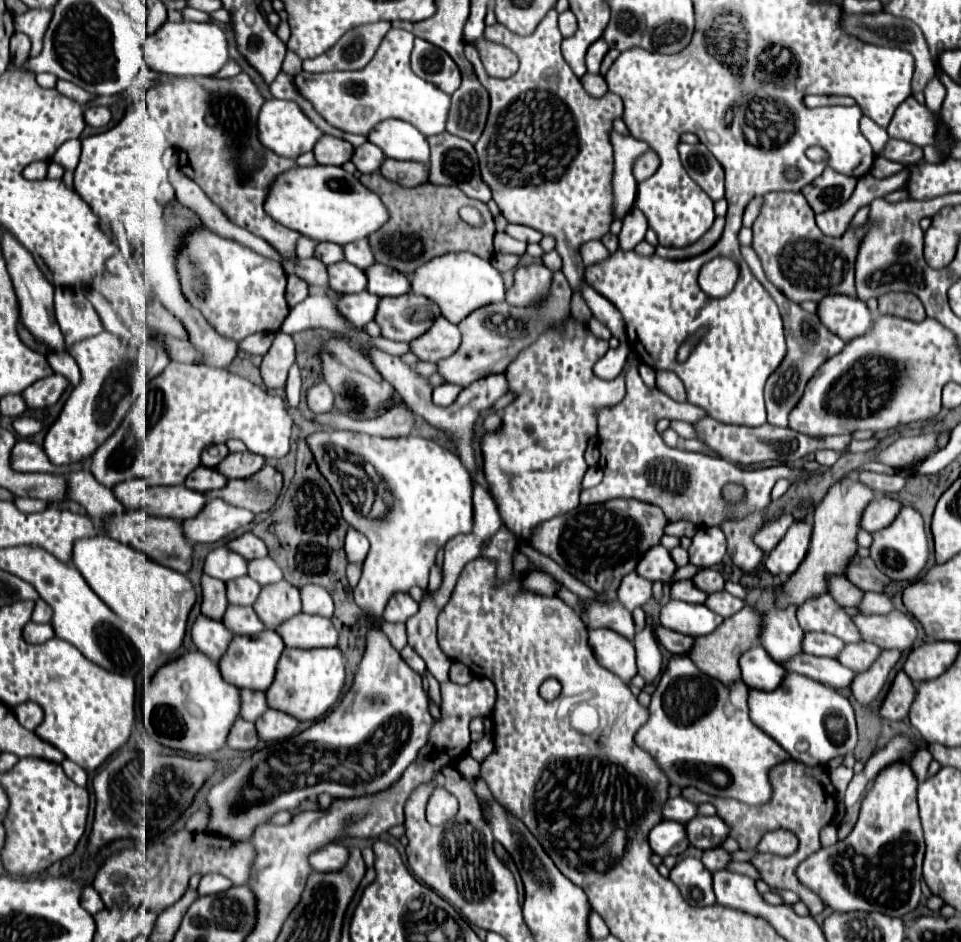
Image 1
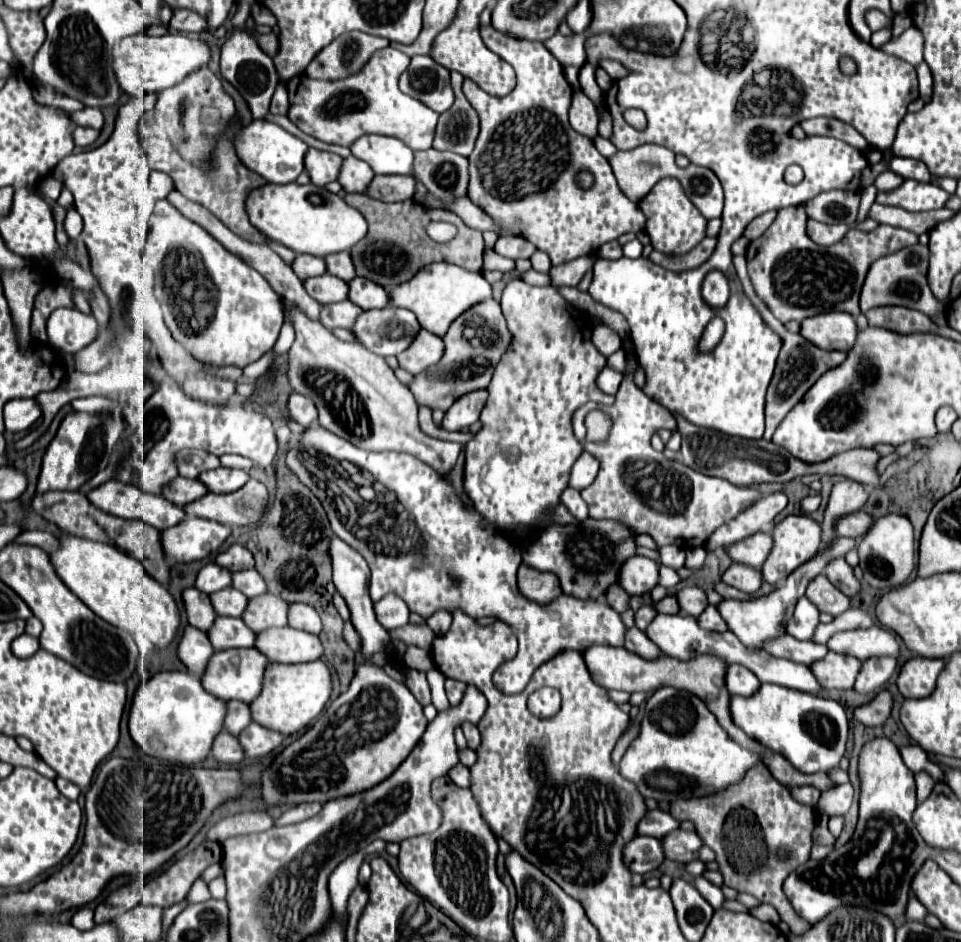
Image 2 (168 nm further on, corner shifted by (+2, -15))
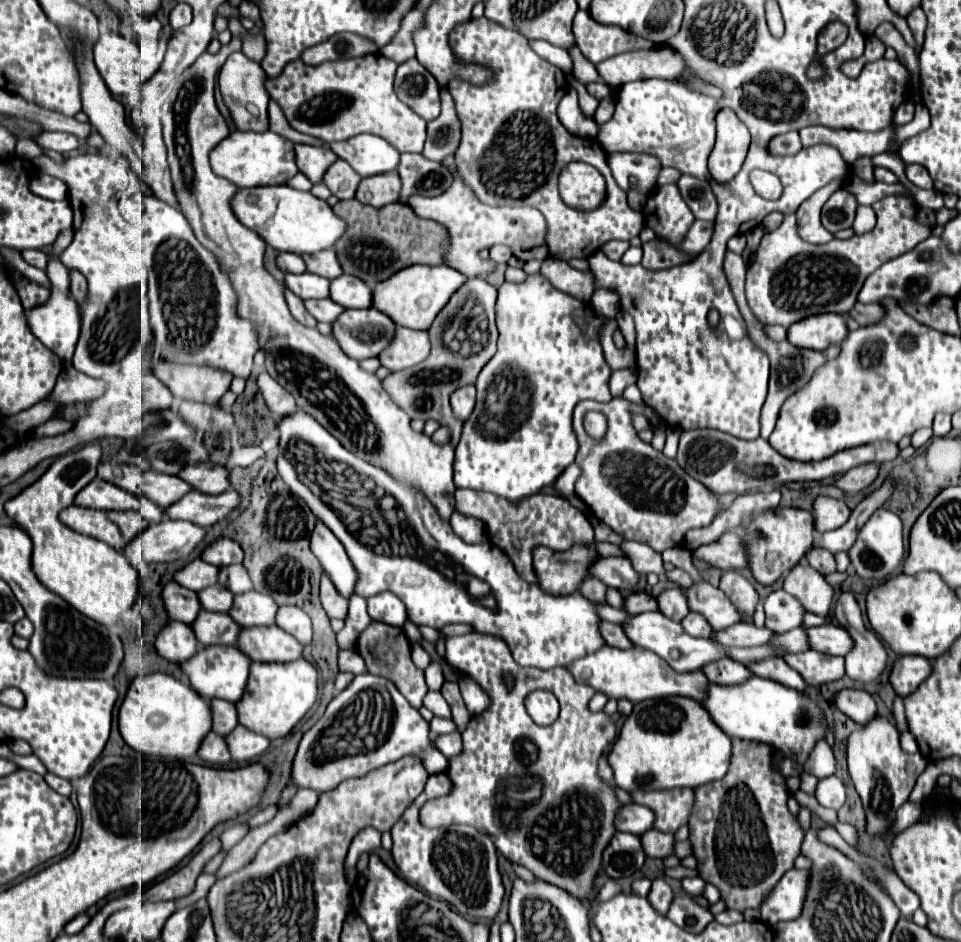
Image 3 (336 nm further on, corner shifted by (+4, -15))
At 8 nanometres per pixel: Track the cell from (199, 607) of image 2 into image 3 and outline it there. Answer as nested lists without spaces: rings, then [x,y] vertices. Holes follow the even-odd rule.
[[[170,581],[164,587],[162,597],[164,597],[164,605],[166,605],[166,611],[172,621],[182,621],[188,625],[192,625],[196,621],[196,617],[200,613],[200,601],[198,601],[196,591],[184,589],[176,581]]]

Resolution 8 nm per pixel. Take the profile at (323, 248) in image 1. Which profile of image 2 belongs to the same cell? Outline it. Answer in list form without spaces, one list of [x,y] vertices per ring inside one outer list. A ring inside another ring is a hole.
[[[296,255],[296,259],[292,261],[292,269],[300,279],[308,279],[308,277],[326,273],[326,265],[322,263],[322,259],[312,257],[312,255]]]

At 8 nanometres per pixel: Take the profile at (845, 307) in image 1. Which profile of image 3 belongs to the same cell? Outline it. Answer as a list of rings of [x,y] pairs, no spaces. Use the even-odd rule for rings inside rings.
[[[838,313],[812,315],[788,327],[788,341],[806,349],[826,349],[830,345],[840,345],[846,335],[846,317]]]

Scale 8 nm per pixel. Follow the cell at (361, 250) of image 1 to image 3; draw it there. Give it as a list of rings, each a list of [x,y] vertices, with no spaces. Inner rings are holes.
[[[324,249],[324,251],[312,253],[312,255],[304,255],[304,261],[306,261],[306,267],[310,273],[322,275],[326,279],[336,279],[340,273],[344,273],[336,259],[334,249]]]

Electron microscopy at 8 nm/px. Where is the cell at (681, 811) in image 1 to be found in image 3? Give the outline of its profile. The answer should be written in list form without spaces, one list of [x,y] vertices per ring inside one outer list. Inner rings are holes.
[[[636,803],[624,805],[616,817],[616,829],[632,835],[642,835],[644,831],[652,829],[654,819],[656,819],[654,811],[650,811],[648,807],[642,807]]]

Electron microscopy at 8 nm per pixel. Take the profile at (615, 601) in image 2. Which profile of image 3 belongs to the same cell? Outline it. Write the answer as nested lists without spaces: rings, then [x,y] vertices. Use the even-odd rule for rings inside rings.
[[[588,577],[584,583],[582,583],[582,587],[580,587],[580,593],[586,597],[586,599],[590,599],[590,601],[594,601],[594,603],[606,603],[606,585],[604,583],[600,583],[600,579],[596,579],[596,577]]]

